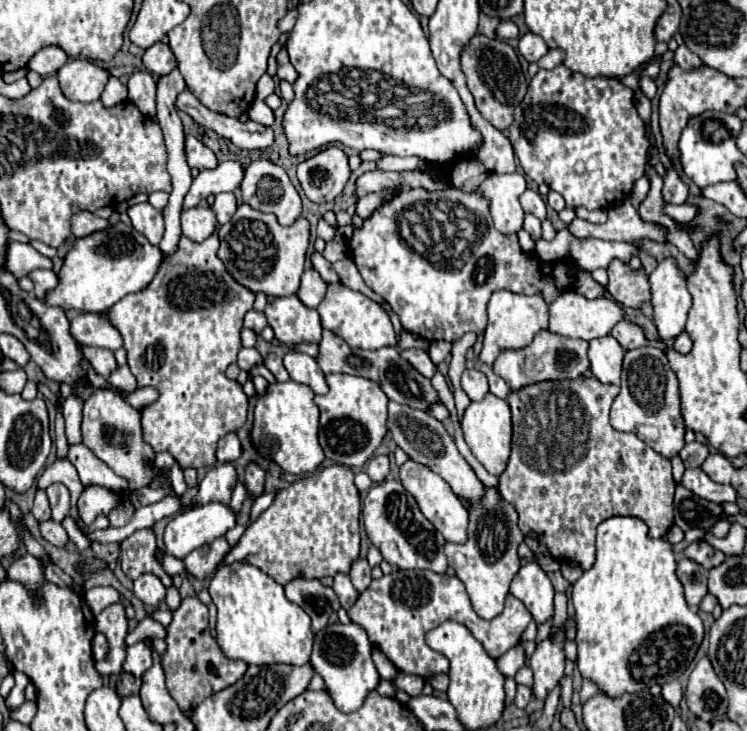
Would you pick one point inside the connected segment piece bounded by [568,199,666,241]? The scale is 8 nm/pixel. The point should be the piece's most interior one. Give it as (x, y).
(624, 224)

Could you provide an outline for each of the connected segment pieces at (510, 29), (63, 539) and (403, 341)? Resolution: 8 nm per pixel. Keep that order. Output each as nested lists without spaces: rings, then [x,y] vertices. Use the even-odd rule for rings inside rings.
[[[504,21],[496,27],[496,35],[500,39],[512,39],[512,37],[518,37],[518,27],[512,23],[512,21]]]
[[[50,519],[50,521],[40,523],[40,529],[42,529],[44,539],[48,539],[52,545],[56,545],[56,547],[64,547],[64,545],[68,543],[66,529],[64,529],[60,523],[56,523],[56,521]]]
[[[402,331],[400,337],[398,337],[398,349],[406,349],[406,347],[418,347],[418,349],[424,349],[428,353],[428,347],[430,343],[424,341],[422,337],[416,337],[414,333],[408,333],[408,331]]]

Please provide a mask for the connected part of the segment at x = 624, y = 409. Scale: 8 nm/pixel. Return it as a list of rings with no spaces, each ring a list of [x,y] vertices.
[[[656,347],[626,351],[622,373],[622,391],[610,409],[610,423],[616,431],[636,433],[648,447],[672,459],[686,445],[684,421],[680,415],[678,379],[668,365],[666,355]]]

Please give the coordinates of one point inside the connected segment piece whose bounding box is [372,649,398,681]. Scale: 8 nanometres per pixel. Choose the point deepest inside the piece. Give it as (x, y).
(387, 671)

